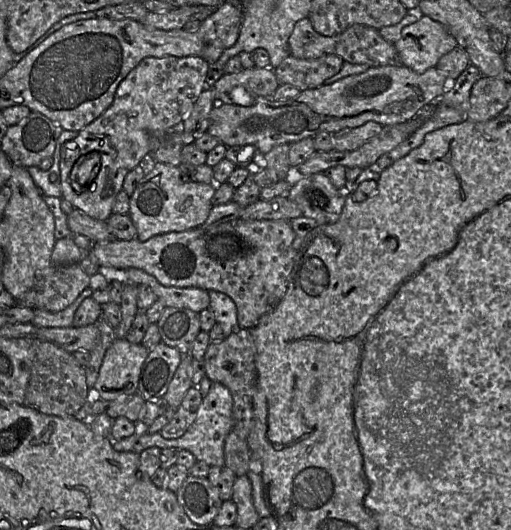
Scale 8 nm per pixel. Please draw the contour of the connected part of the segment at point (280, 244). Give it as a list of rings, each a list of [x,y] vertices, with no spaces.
[[[233,219],[207,227],[197,227],[182,232],[156,235],[145,242],[111,239],[93,243],[90,251],[100,267],[111,270],[138,268],[154,276],[162,285],[196,287],[206,291],[215,290],[228,295],[236,305],[240,328],[253,329],[260,319],[272,312],[282,301],[292,276],[299,251],[292,246],[295,232],[290,220]]]

